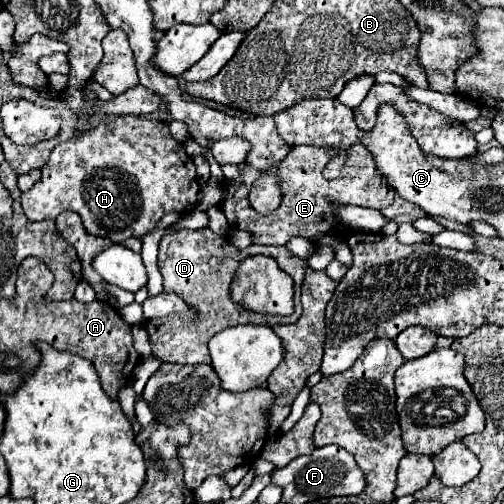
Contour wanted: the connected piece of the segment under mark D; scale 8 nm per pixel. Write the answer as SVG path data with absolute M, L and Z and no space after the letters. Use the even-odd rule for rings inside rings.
M211 228L201 230L181 230L175 234L167 234L159 242L159 260L161 260L161 276L163 276L163 288L165 292L173 292L181 296L185 302L193 304L199 310L199 320L195 324L185 326L177 318L165 318L165 320L149 320L143 324L145 332L149 334L149 344L153 348L153 356L161 362L179 362L179 364L209 364L209 350L207 342L211 336L221 332L227 326L241 324L245 316L245 324L293 324L301 316L301 282L305 272L309 270L309 262L291 254L285 246L261 246L251 244L249 248L241 250L231 244L227 236L217 236ZM255 254L267 254L273 256L279 266L293 278L295 282L295 314L293 316L267 316L267 314L255 314L255 312L243 312L241 306L233 304L229 296L229 284L233 278L233 270L237 268L237 262L247 256Z

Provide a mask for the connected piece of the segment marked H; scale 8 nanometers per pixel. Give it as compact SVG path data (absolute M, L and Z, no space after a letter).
M117 118L117 122L105 122L105 126L97 126L89 134L73 136L57 144L49 162L41 168L41 180L29 192L21 194L21 204L29 220L57 218L63 210L71 210L81 216L87 232L109 238L111 242L123 242L131 236L139 238L151 232L163 214L189 214L197 204L199 190L193 158L169 134L167 122L153 118Z

